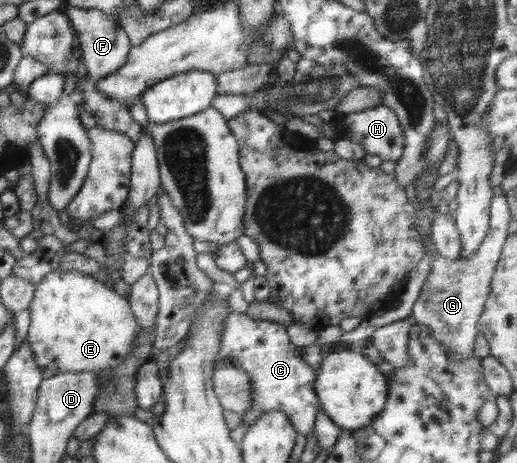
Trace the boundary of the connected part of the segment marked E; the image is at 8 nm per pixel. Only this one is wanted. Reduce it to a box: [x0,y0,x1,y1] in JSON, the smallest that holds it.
[27,269,139,378]

